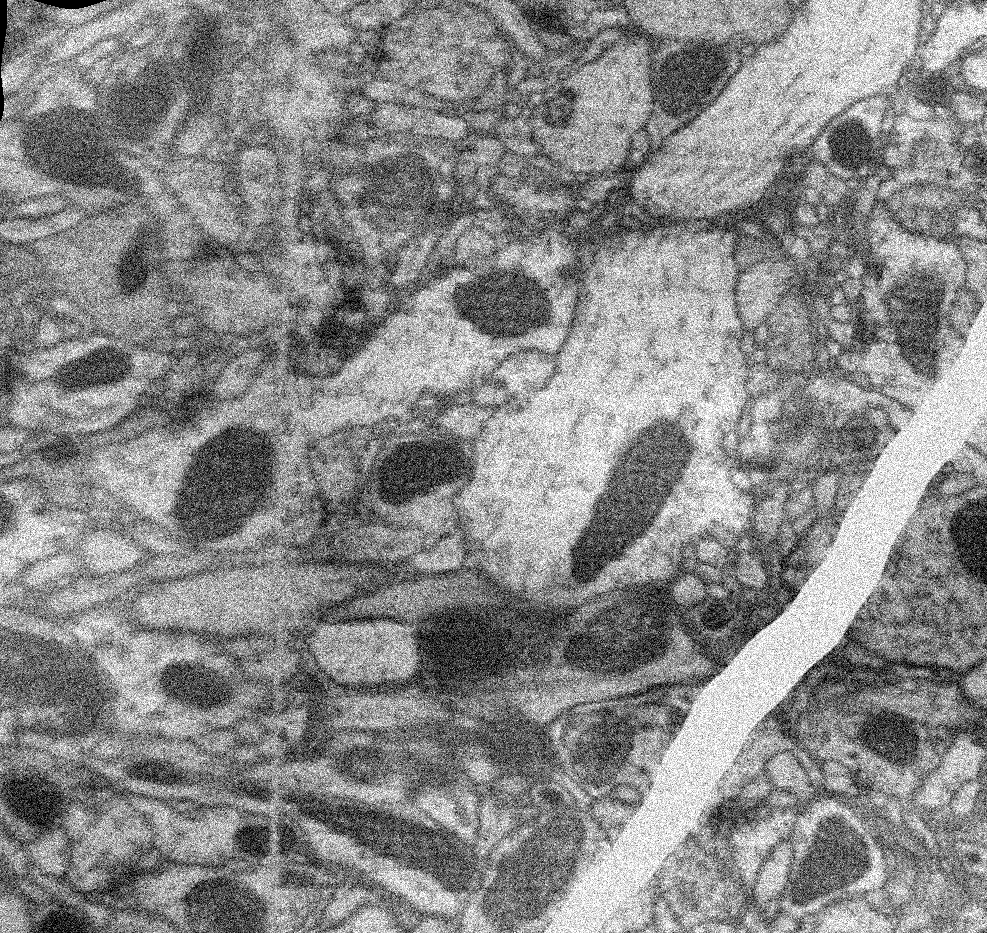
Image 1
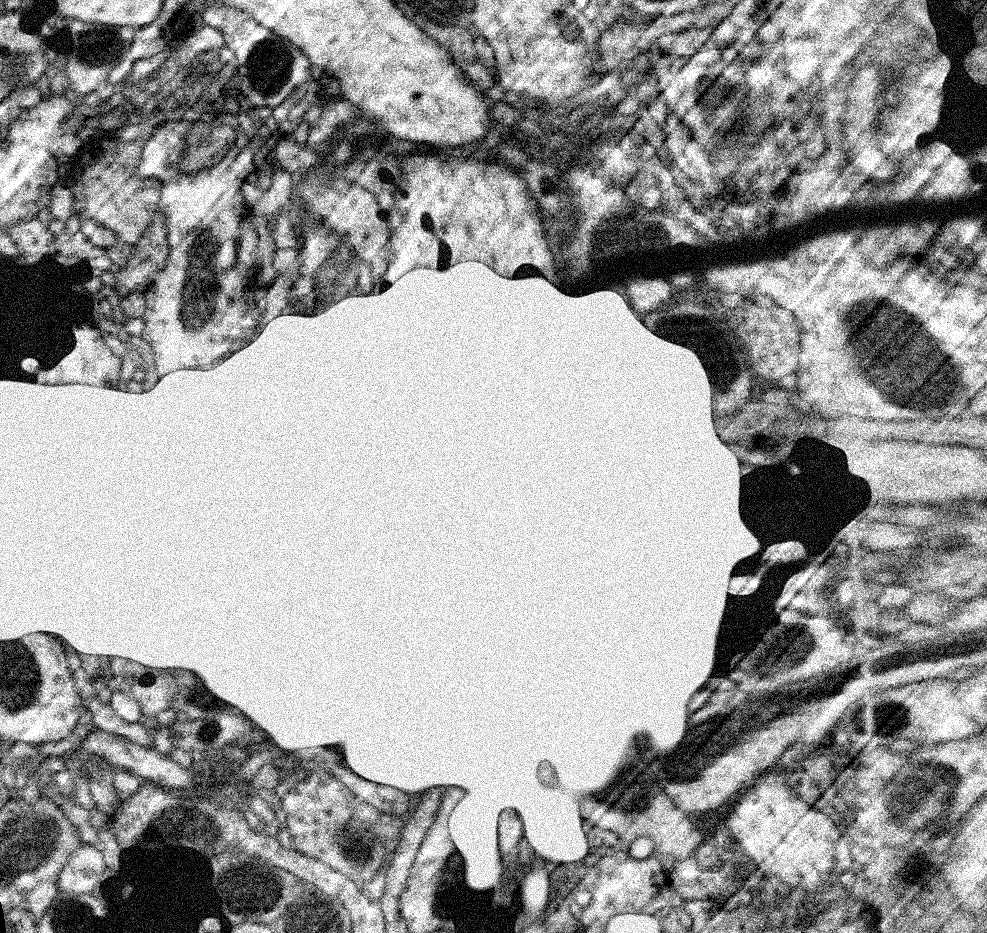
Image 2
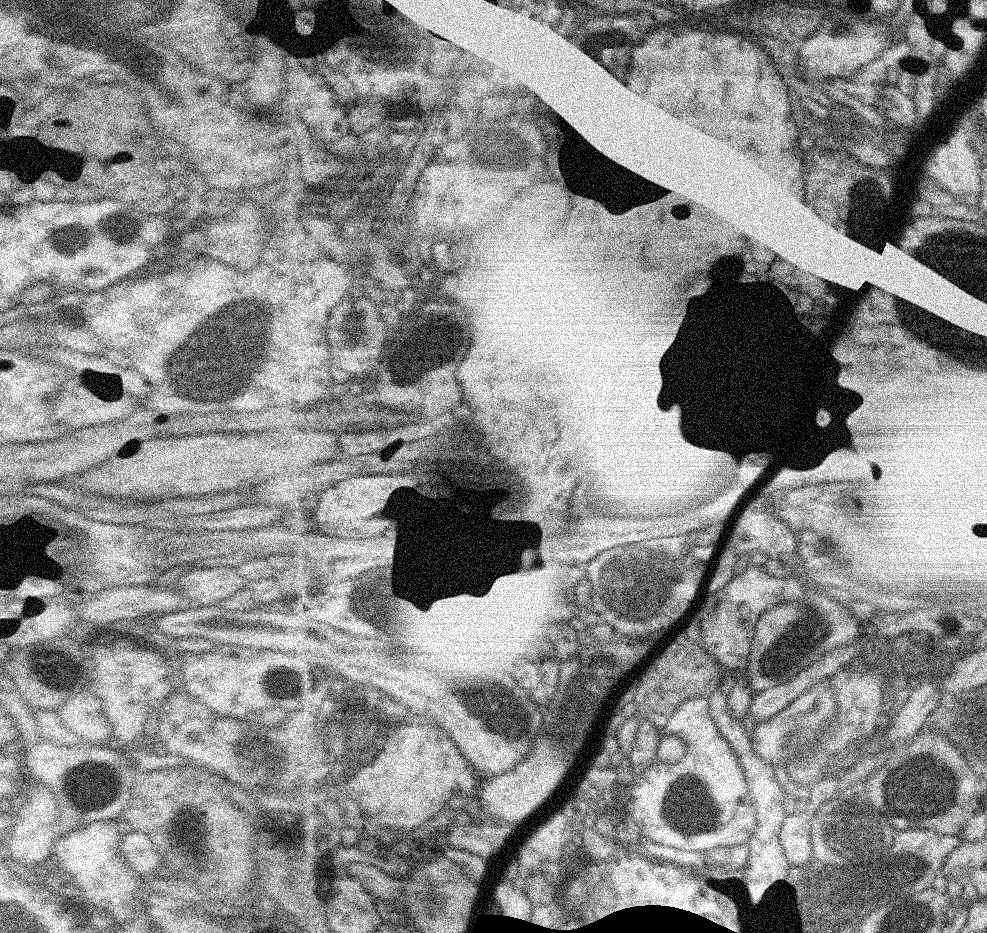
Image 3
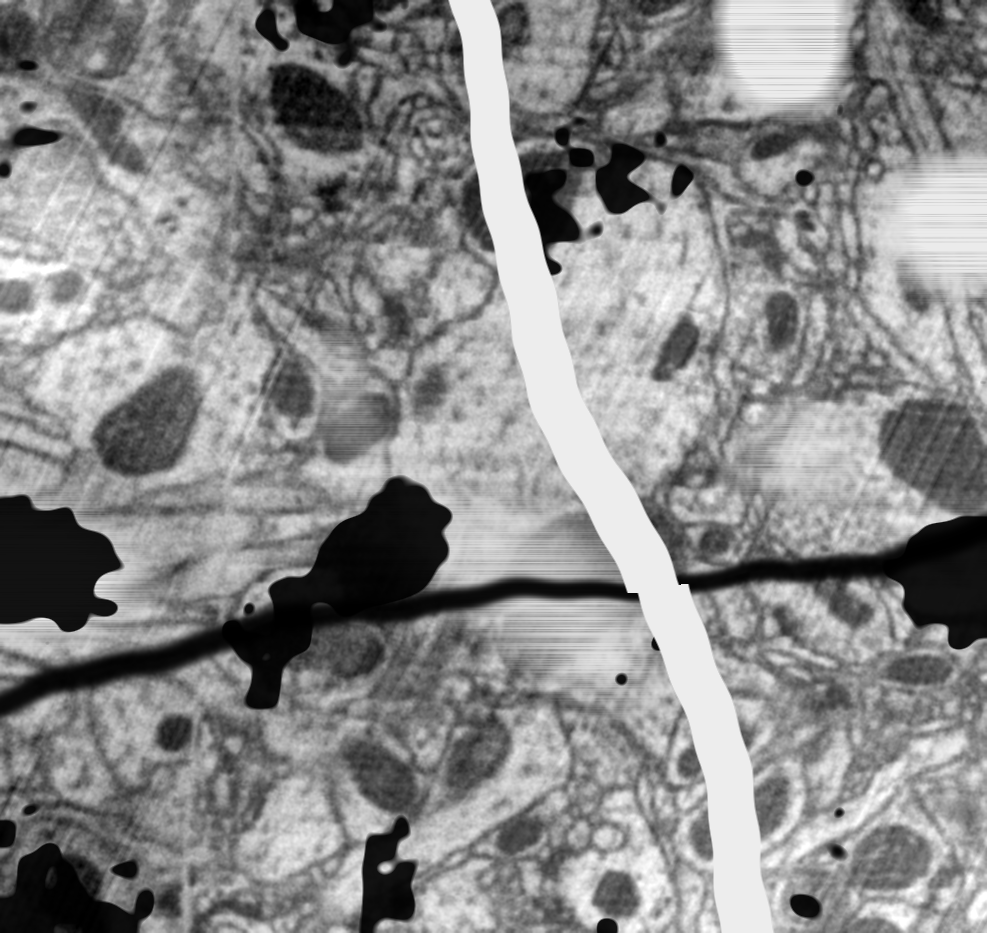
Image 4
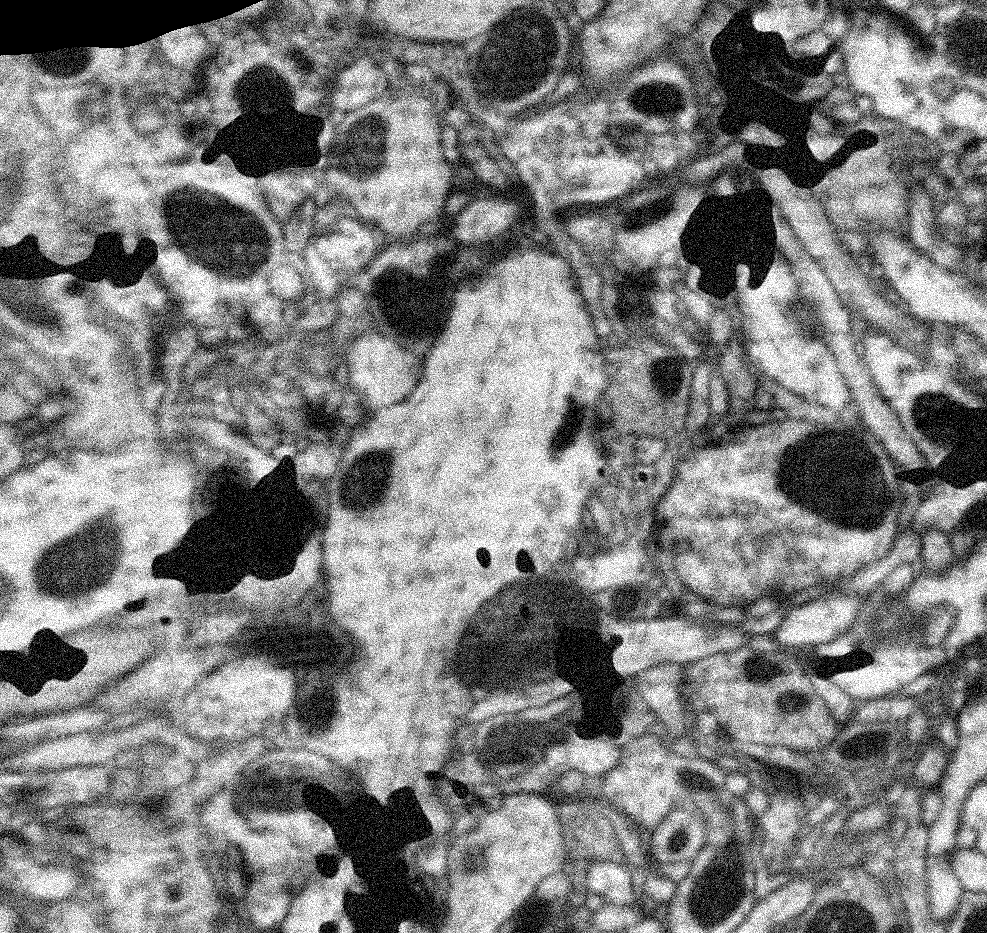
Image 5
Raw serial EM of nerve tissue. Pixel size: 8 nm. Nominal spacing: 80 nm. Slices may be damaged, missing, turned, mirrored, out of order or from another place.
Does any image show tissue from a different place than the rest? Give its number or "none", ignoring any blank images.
none

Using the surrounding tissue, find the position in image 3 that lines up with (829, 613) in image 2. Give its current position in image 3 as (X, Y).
(333, 578)

